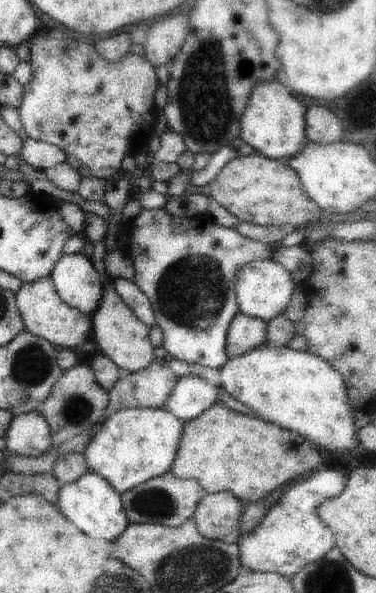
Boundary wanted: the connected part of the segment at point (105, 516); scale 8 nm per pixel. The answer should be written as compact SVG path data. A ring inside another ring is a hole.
M91 471L71 484L63 484L56 506L81 532L95 539L115 540L131 523L125 514L120 493L100 474Z

